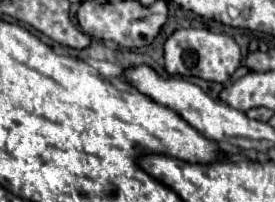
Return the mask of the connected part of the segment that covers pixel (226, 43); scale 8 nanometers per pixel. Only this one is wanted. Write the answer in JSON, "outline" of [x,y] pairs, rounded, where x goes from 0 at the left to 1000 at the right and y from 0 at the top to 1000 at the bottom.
{"outline":[[[691,134],[633,153],[596,213],[596,342],[618,371],[727,381],[749,401],[815,411],[873,332],[880,262],[858,203],[815,163],[771,163],[753,134]]]}

